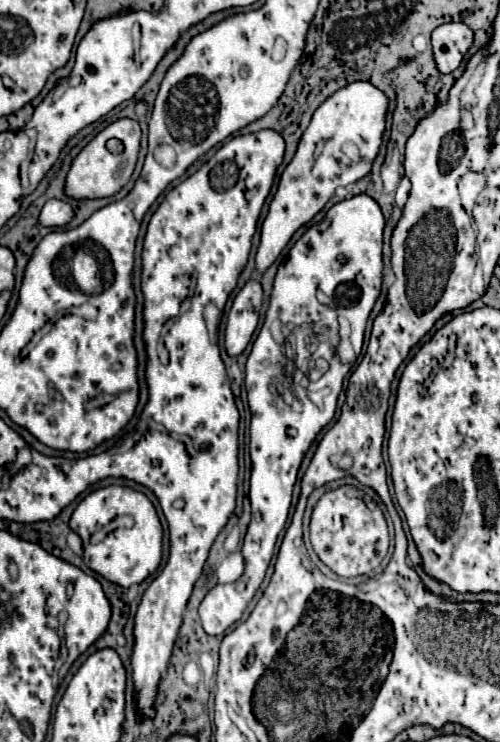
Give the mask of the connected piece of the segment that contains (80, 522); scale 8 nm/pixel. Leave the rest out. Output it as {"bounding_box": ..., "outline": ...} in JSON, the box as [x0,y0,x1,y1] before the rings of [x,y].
{"bounding_box":[69,486,163,586],"outline":[[[105,486],[87,494],[75,508],[69,526],[83,540],[85,564],[119,586],[141,584],[161,564],[163,528],[159,518],[149,518],[149,498],[129,486]]]}

